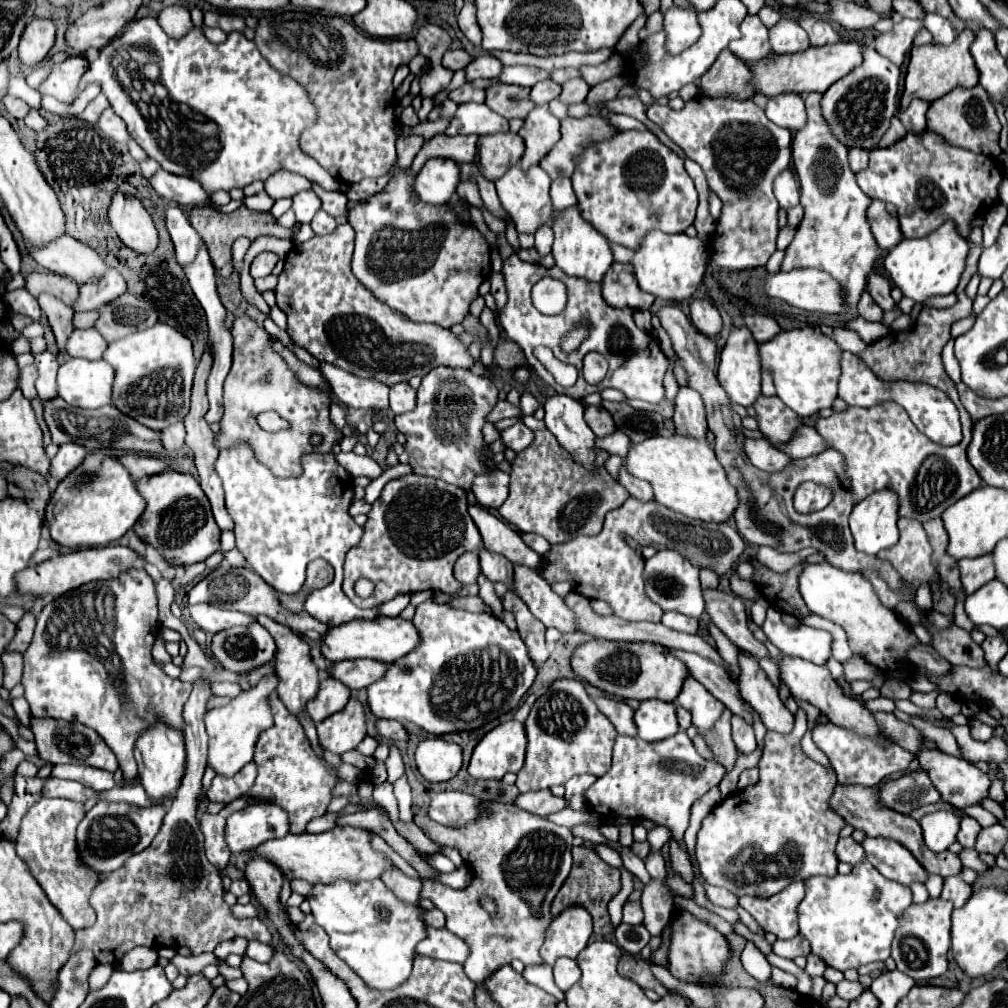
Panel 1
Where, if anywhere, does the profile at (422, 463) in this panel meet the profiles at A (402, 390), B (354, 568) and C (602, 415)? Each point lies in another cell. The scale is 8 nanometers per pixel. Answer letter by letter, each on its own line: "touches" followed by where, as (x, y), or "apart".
A: touches (410, 410)
B: touches (441, 480)
C: apart

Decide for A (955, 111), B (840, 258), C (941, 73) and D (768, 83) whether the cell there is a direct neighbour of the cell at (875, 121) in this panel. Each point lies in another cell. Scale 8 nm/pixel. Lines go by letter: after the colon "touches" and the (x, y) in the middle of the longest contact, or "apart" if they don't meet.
A: apart
B: touches (827, 125)
C: touches (900, 93)
D: touches (848, 72)

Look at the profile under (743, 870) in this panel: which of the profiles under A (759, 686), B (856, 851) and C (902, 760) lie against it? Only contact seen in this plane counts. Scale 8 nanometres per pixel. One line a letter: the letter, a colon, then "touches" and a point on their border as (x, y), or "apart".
A: touches (782, 734)
B: touches (835, 850)
C: touches (835, 775)

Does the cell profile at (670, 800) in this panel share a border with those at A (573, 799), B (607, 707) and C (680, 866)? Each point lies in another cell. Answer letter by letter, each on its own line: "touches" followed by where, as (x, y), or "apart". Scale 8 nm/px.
A: touches (584, 792)
B: touches (627, 734)
C: touches (679, 846)

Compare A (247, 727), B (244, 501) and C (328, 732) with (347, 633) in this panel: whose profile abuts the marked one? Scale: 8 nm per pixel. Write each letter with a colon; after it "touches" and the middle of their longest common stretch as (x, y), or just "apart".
A: apart
B: touches (354, 620)
C: apart

